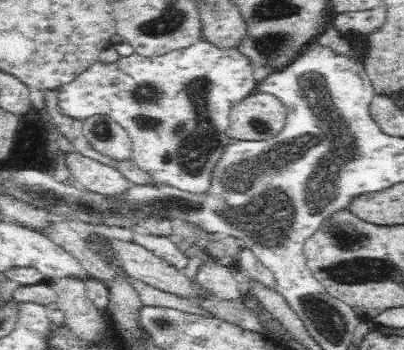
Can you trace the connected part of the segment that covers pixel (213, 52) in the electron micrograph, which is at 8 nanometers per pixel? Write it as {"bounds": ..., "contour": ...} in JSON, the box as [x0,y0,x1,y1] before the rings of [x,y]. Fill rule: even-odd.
{"bounds":[56,40,256,193],"contour":[[[202,40],[193,47],[157,57],[134,53],[121,56],[116,63],[96,61],[74,81],[56,89],[56,108],[60,116],[72,121],[84,123],[95,116],[110,119],[127,133],[132,145],[130,161],[142,174],[147,174],[152,182],[200,193],[208,189],[212,167],[228,145],[225,129],[231,107],[236,101],[256,93],[256,87],[253,70],[246,58],[232,47],[218,47]]]}

